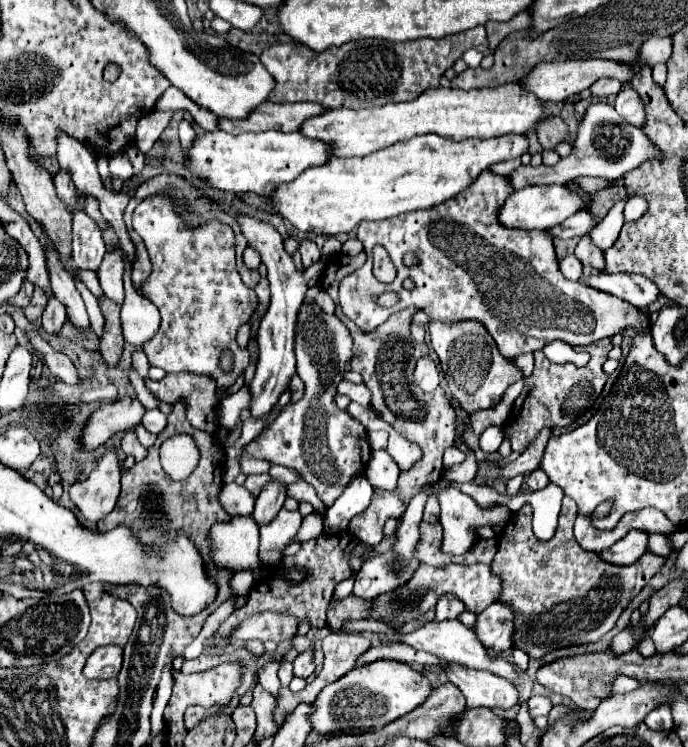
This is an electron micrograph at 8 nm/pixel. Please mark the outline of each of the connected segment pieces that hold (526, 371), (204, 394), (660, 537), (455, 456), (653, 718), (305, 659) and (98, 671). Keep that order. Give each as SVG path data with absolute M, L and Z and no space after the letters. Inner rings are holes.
M520 354L518 358L514 358L516 366L522 370L524 376L530 376L534 370L534 356L532 354Z
M180 372L180 374L168 374L160 382L144 378L144 384L162 402L171 405L184 402L186 420L191 426L212 435L216 434L219 421L210 428L206 426L206 430L204 426L200 426L202 420L218 420L218 398L216 398L216 384L212 378Z
M648 534L648 548L646 552L656 554L656 556L668 556L670 554L670 546L664 534Z
M452 446L452 448L448 448L448 450L444 452L444 468L450 468L450 466L454 466L454 464L464 462L464 458L466 458L466 454Z
M660 706L660 708L652 710L646 716L644 724L648 728L652 728L652 730L670 730L672 728L672 712L670 712L670 708L668 706Z
M306 650L302 654L298 654L298 658L294 660L294 676L300 676L300 678L308 678L312 672L314 672L314 660L312 660L312 650Z
M100 646L92 652L84 666L88 678L114 678L120 672L124 650L120 646Z

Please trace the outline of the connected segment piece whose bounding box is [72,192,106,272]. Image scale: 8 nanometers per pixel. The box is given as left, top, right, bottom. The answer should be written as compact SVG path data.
M78 192L80 212L74 214L74 240L72 240L72 260L78 270L98 272L102 258L106 254L102 234L98 226L84 214L84 192Z

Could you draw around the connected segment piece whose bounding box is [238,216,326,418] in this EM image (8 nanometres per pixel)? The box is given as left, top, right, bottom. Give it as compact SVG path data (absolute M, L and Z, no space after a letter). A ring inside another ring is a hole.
M240 216L240 228L252 248L256 248L262 256L262 262L268 268L268 280L270 280L270 308L260 324L258 330L258 350L260 350L260 360L256 366L256 376L250 384L252 388L252 404L250 404L250 414L252 418L262 418L272 410L272 406L278 402L280 394L288 388L290 378L296 374L296 358L294 358L294 328L296 328L296 314L300 304L304 302L308 283L311 278L321 276L326 267L324 259L320 259L312 266L307 268L307 276L302 276L296 270L296 264L284 250L282 236L266 222L260 222L250 216Z

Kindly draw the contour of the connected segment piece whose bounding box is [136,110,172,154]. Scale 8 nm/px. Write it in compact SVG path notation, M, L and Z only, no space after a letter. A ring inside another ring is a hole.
M154 110L150 116L144 116L136 128L138 150L146 154L154 146L154 142L160 138L160 134L164 132L164 128L168 126L170 120L172 120L172 110L168 110L168 112Z

